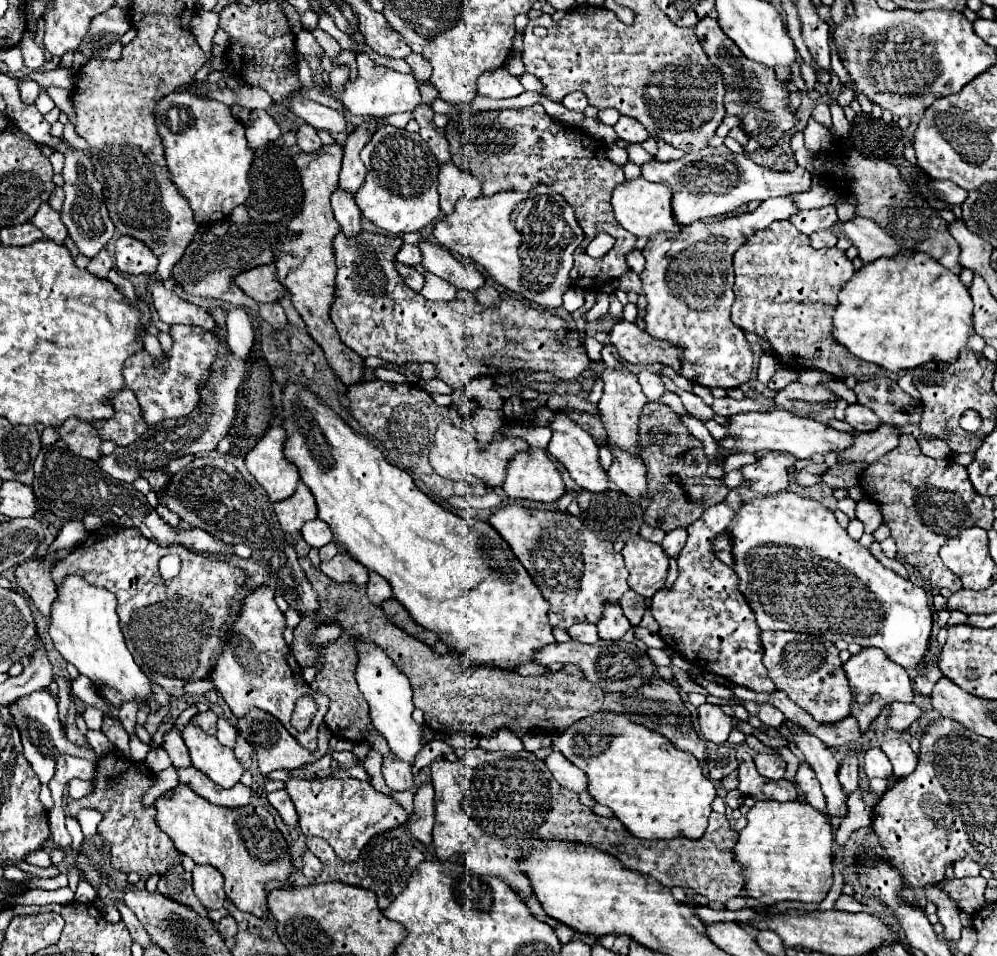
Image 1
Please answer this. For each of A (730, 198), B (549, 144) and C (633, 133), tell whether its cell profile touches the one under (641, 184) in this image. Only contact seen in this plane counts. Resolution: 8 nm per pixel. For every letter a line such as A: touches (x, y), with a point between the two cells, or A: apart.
A: touches (670, 204)
B: touches (615, 216)
C: apart

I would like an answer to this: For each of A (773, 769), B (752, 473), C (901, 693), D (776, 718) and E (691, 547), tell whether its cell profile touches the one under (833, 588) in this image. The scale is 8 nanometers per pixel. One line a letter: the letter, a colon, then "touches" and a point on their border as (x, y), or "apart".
A: apart
B: touches (774, 494)
C: touches (886, 655)
D: apart
E: touches (745, 598)

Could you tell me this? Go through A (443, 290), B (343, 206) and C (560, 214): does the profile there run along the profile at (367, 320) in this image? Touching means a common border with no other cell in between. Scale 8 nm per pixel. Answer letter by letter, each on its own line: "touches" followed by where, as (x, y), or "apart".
A: touches (436, 300)
B: touches (350, 235)
C: touches (532, 302)

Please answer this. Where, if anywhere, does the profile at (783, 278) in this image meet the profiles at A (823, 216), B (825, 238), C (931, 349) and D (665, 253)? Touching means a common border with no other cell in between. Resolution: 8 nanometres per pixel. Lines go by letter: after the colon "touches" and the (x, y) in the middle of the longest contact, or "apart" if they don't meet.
A: touches (793, 224)
B: touches (822, 248)
C: touches (839, 343)
D: touches (734, 271)

